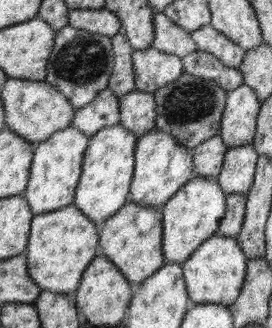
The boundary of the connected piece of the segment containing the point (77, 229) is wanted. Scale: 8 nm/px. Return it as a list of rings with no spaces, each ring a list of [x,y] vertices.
[[[75,205],[34,215],[30,239],[23,253],[30,278],[48,292],[72,296],[92,259],[99,255],[100,224],[90,221]]]

